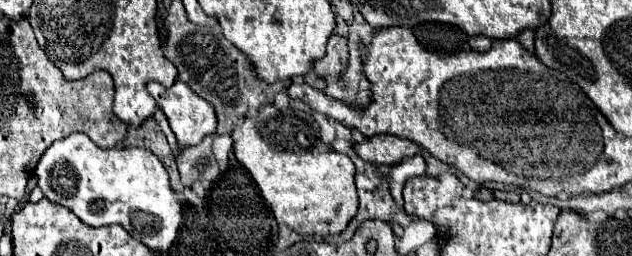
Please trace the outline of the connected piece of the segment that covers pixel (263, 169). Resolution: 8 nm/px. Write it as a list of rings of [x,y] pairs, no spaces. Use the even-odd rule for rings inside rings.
[[[265,105],[255,117],[245,119],[243,125],[233,131],[233,153],[259,185],[277,223],[285,223],[295,233],[319,237],[339,235],[357,213],[359,203],[353,161],[347,155],[337,153],[335,149],[321,143],[315,133],[315,121],[311,115],[297,113],[295,109],[277,109],[273,105]]]

